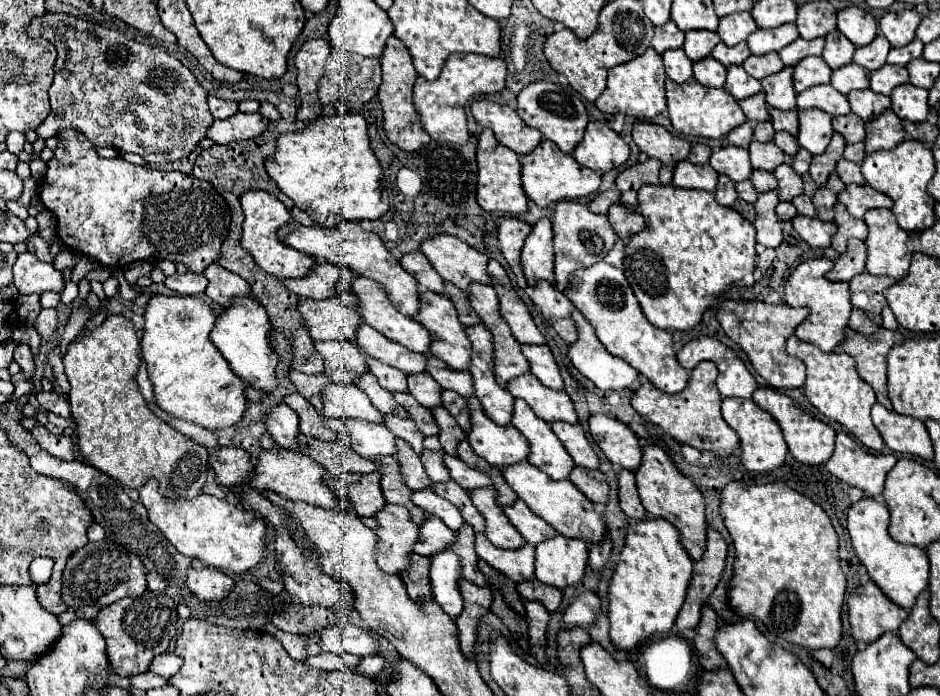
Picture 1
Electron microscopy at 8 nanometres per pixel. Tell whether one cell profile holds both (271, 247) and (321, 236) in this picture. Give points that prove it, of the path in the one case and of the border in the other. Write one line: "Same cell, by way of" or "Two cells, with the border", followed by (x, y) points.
Two cells, with the border (293, 220), (291, 223), (282, 225), (276, 231), (276, 237), (284, 245), (310, 255), (310, 257), (318, 261)

